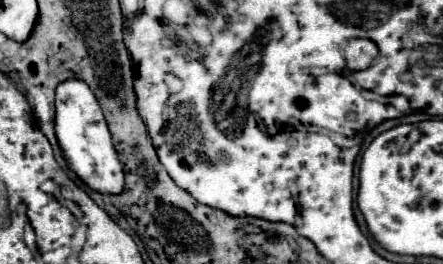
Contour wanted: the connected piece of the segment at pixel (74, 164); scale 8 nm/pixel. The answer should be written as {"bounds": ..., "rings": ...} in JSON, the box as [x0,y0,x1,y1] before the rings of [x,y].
{"bounds":[56,79,124,193],"rings":[[[68,79],[56,89],[56,137],[62,147],[70,169],[90,187],[100,193],[120,193],[124,189],[122,163],[112,145],[108,125],[104,121],[102,109],[90,91],[90,87],[80,79]]]}

